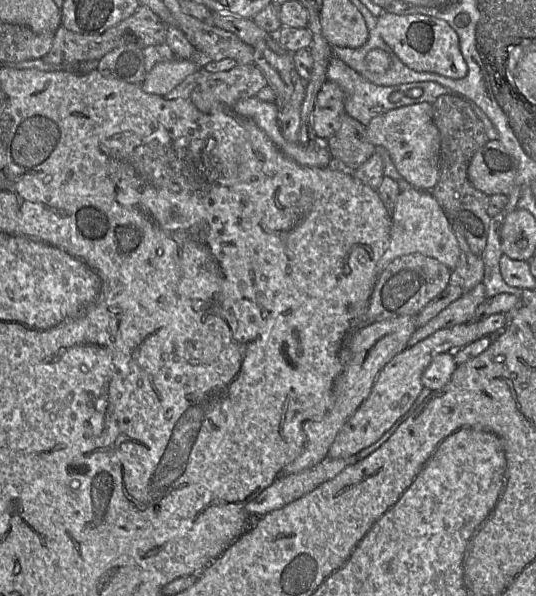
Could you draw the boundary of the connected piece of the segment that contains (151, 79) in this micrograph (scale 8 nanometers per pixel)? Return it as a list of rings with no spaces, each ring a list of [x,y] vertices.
[[[178,57],[158,62],[147,72],[140,85],[146,93],[164,96],[199,68],[202,67],[191,60]]]

